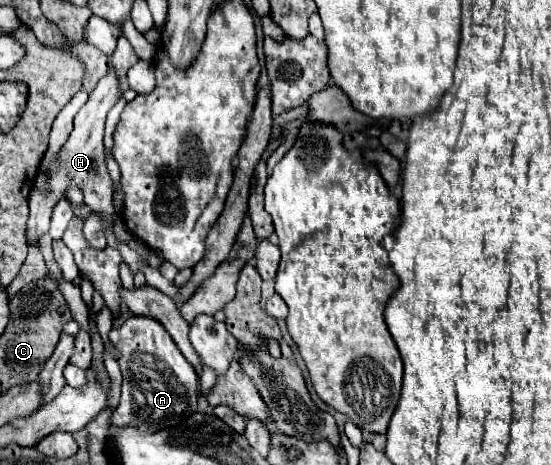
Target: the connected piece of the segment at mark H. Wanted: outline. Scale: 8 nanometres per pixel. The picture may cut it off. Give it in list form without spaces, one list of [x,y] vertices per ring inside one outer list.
[[[115,69],[109,71],[109,75],[105,75],[95,91],[89,95],[89,101],[79,109],[79,113],[75,115],[75,129],[71,131],[69,139],[65,141],[65,145],[59,151],[59,167],[49,173],[47,179],[47,193],[41,193],[39,189],[31,191],[29,197],[29,223],[27,223],[27,233],[29,235],[43,235],[49,229],[49,221],[51,221],[51,213],[53,213],[53,205],[65,197],[67,189],[71,185],[79,187],[83,191],[83,201],[89,209],[93,211],[105,211],[113,217],[113,233],[115,237],[123,239],[123,241],[131,241],[131,235],[127,233],[123,221],[117,221],[115,211],[113,211],[113,181],[109,177],[107,165],[105,165],[105,149],[103,149],[103,125],[105,125],[105,115],[107,111],[117,103],[117,95],[119,95],[119,79],[115,75]]]

